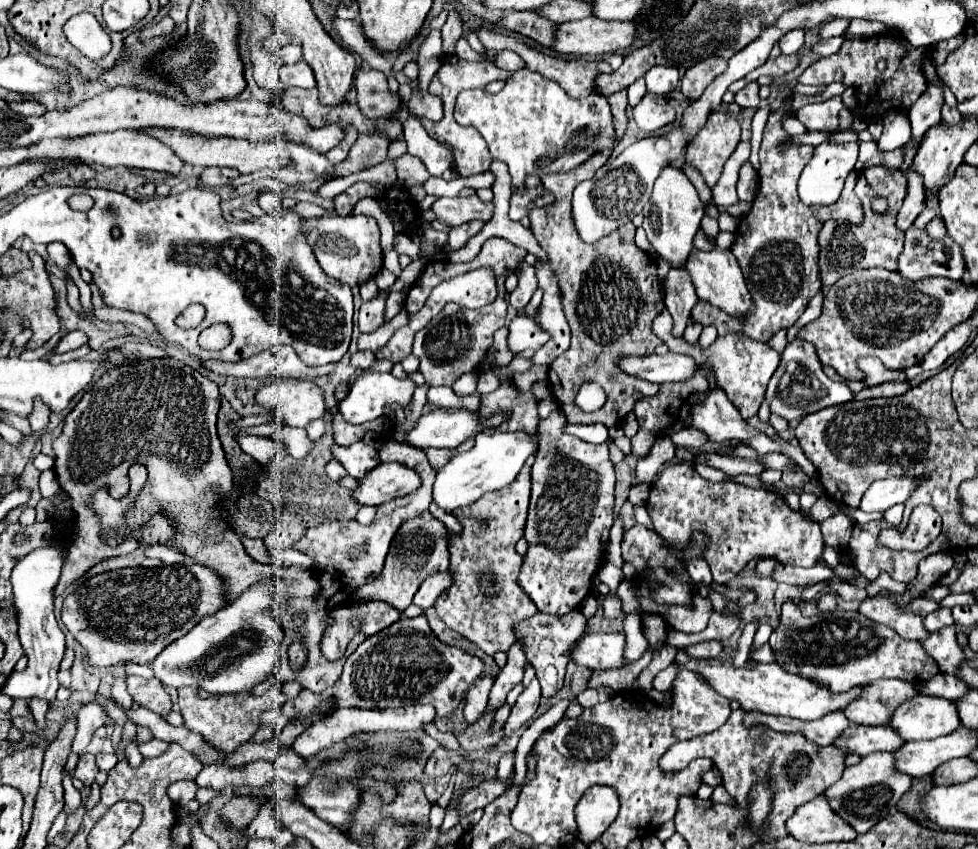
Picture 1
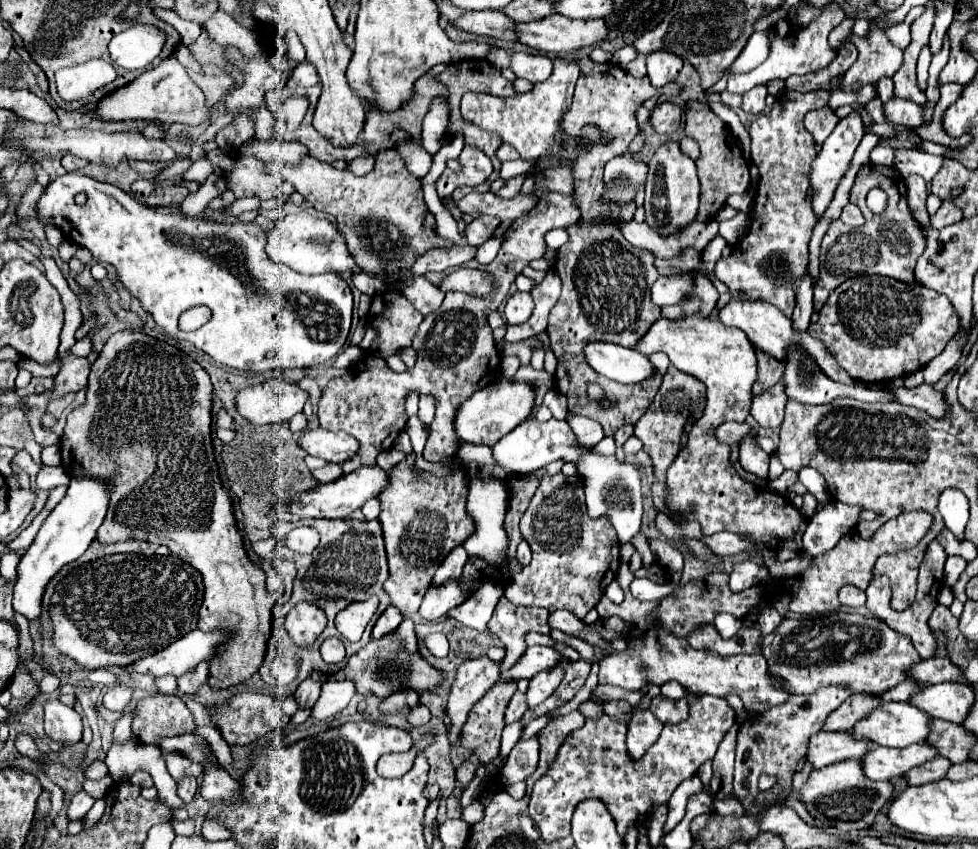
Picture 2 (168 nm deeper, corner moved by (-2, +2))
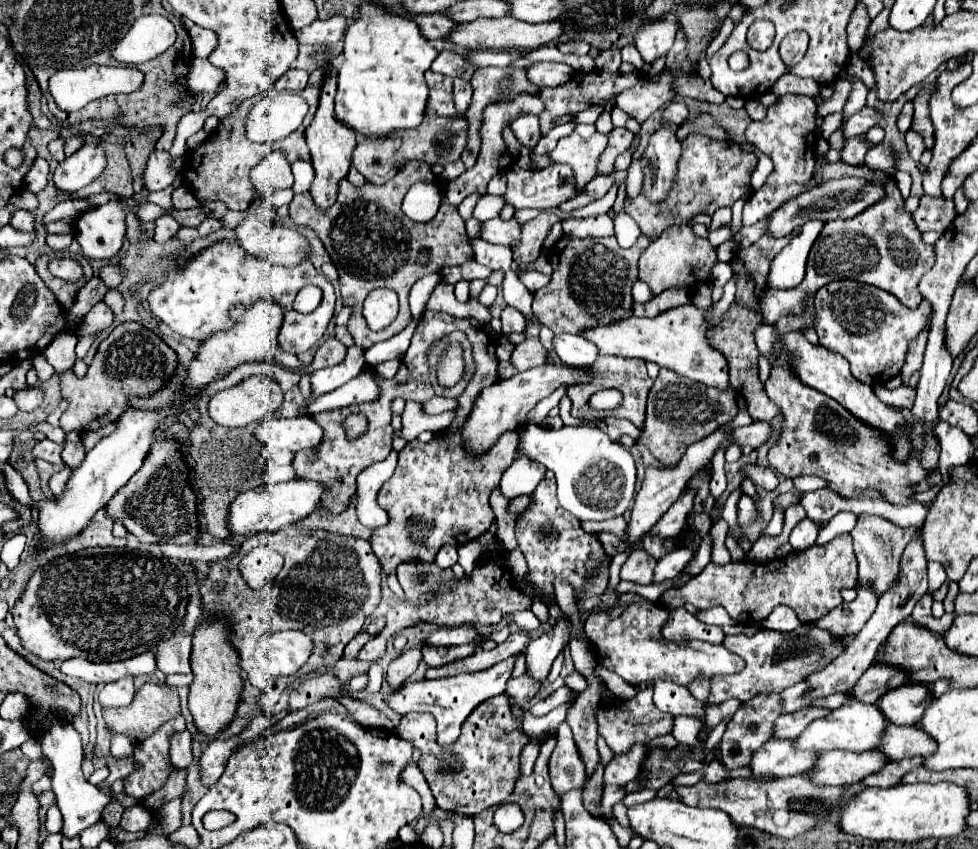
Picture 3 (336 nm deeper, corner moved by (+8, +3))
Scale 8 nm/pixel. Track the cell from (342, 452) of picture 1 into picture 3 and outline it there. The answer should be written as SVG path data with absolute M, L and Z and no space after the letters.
M311 416L267 418L257 424L253 436L261 444L271 444L275 448L287 448L291 452L299 452L319 446L323 430Z

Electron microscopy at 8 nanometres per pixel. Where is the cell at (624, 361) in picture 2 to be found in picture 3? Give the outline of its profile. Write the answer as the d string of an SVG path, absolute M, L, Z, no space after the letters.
M555 334L553 352L561 362L569 366L587 366L587 364L593 364L595 358L599 356L595 344L587 342L579 334Z

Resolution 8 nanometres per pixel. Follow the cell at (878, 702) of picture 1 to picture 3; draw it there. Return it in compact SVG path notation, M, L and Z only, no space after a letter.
M803 708L797 710L795 714L783 714L781 718L775 720L775 730L773 730L773 738L779 740L795 740L797 734L801 734L809 722L813 722L815 718L823 718L827 712L827 708Z

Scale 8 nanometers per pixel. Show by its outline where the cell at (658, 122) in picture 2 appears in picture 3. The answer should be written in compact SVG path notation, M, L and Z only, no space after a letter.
M675 100L667 106L667 110L663 112L663 122L669 124L669 126L681 126L689 116L689 110L685 106L685 102L681 100Z

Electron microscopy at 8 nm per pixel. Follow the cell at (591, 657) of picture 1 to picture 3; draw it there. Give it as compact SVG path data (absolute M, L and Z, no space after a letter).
M507 658L505 662L499 662L493 668L475 672L475 674L457 674L451 678L437 678L437 680L419 680L419 682L407 682L397 690L391 690L389 698L385 700L387 706L397 712L399 716L407 712L429 712L437 720L437 738L441 746L451 746L455 738L459 736L461 724L465 718L487 698L505 694L505 684L509 680L509 672L513 670L513 658Z

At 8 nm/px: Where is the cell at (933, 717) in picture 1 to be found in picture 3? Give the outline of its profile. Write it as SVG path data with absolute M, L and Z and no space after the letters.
M847 702L839 708L835 708L831 714L817 718L799 734L793 742L797 750L849 750L849 752L865 752L873 750L883 736L883 730L887 728L887 720L879 712L877 706L873 704L863 704L863 702Z

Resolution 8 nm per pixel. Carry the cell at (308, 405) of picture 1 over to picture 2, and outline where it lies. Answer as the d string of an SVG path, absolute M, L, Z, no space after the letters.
M269 379L251 385L237 395L237 411L255 425L289 421L293 415L301 413L309 393L297 383L285 379Z

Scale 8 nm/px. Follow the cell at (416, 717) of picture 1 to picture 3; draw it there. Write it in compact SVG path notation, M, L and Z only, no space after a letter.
M411 648L411 650L403 652L399 658L395 658L387 670L389 686L393 690L397 690L397 686L403 686L405 680L417 670L419 662L421 662L421 648Z

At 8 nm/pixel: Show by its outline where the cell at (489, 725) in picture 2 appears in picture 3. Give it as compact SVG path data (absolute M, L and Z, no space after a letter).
M505 694L489 698L471 712L471 718L463 722L461 734L451 752L441 752L441 746L435 740L435 724L431 714L409 712L401 718L395 732L421 750L417 766L423 772L437 806L463 816L479 814L485 808L507 800L513 792L513 782L519 776L521 748L529 742L519 718L511 714L509 698Z

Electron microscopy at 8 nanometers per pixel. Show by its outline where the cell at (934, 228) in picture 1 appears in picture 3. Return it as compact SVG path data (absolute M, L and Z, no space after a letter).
M923 196L919 200L919 208L913 212L913 222L921 234L927 230L943 232L953 222L953 218L955 218L953 200L931 198L931 196Z

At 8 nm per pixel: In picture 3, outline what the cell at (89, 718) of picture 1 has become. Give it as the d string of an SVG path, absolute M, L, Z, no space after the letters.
M131 676L105 684L103 690L99 692L99 700L103 708L119 708L119 706L127 706L133 700L133 694L135 694L135 686Z

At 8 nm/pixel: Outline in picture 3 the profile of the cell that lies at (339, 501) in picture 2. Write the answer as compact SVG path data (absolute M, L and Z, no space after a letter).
M289 480L275 486L259 486L255 490L247 490L235 498L229 506L227 514L227 530L233 538L257 534L257 532L277 532L279 528L303 520L307 514L311 514L319 506L323 486L319 482L311 480Z

